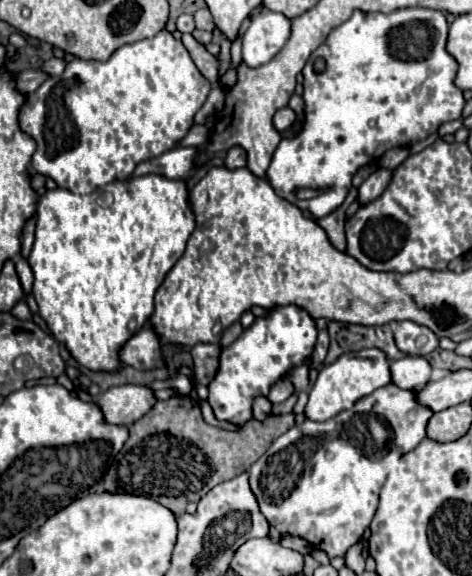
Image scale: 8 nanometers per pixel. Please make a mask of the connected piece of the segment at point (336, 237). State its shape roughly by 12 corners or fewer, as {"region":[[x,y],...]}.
{"region":[[351,187],[343,204],[330,215],[316,219],[326,231],[330,243],[346,249],[344,217],[357,198],[358,190]]}

